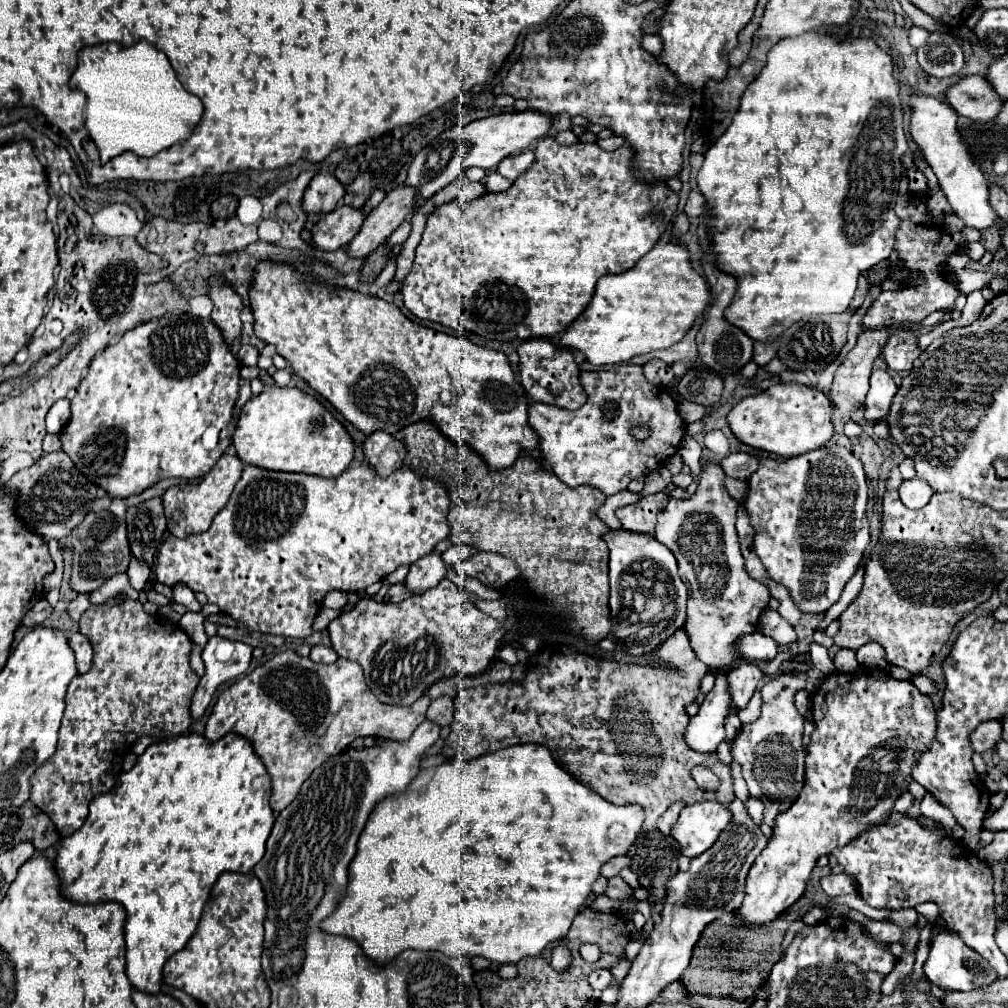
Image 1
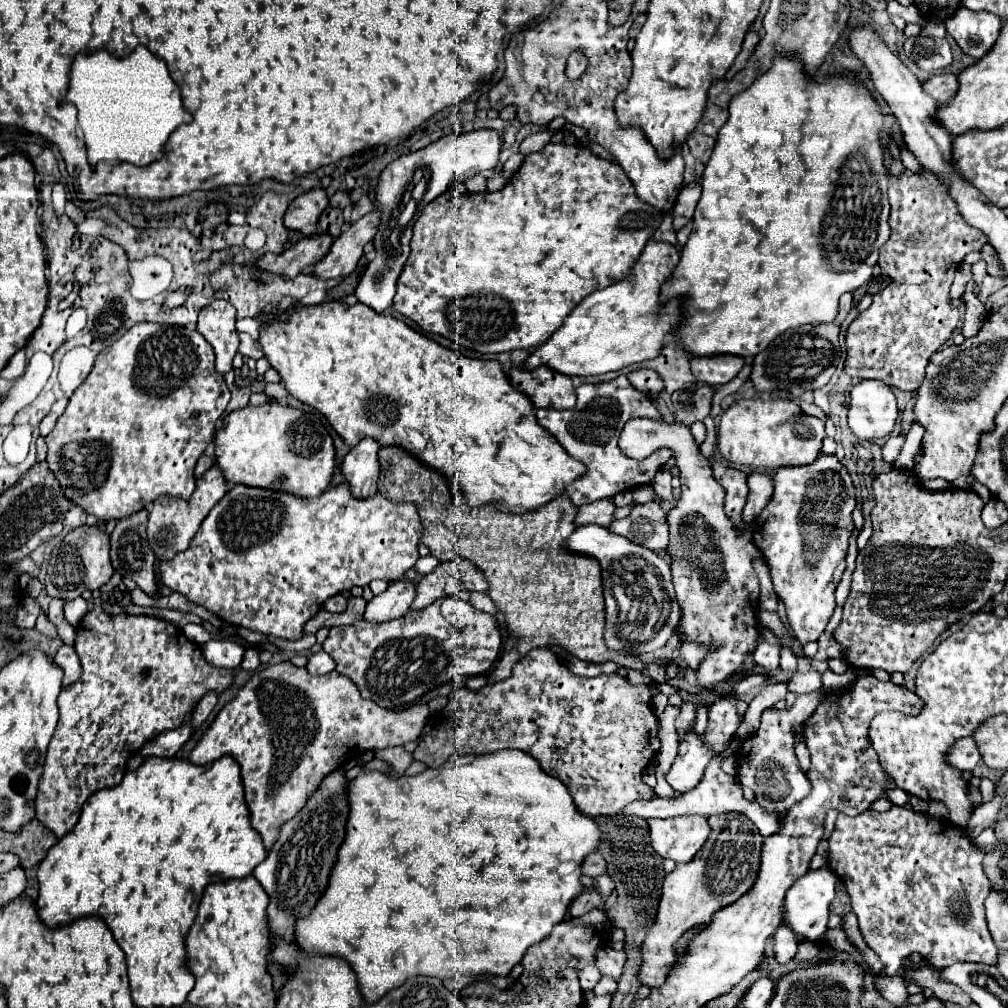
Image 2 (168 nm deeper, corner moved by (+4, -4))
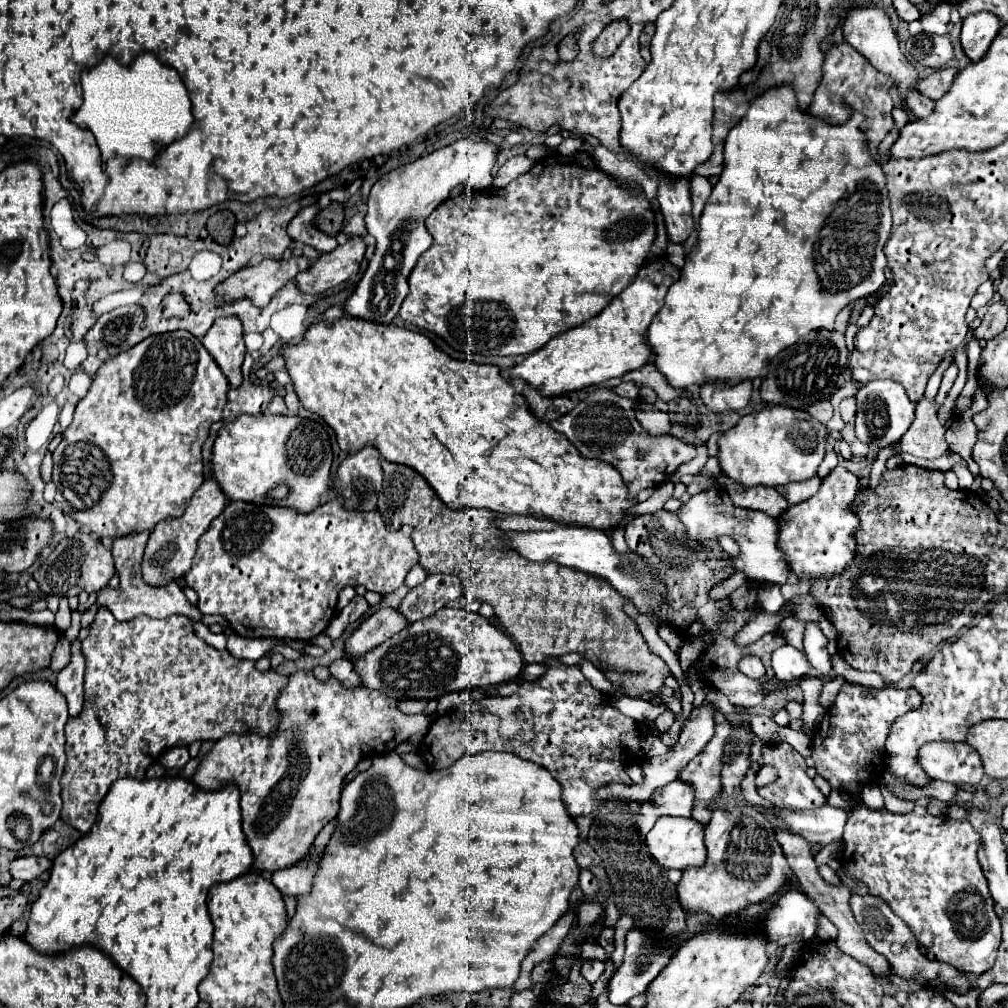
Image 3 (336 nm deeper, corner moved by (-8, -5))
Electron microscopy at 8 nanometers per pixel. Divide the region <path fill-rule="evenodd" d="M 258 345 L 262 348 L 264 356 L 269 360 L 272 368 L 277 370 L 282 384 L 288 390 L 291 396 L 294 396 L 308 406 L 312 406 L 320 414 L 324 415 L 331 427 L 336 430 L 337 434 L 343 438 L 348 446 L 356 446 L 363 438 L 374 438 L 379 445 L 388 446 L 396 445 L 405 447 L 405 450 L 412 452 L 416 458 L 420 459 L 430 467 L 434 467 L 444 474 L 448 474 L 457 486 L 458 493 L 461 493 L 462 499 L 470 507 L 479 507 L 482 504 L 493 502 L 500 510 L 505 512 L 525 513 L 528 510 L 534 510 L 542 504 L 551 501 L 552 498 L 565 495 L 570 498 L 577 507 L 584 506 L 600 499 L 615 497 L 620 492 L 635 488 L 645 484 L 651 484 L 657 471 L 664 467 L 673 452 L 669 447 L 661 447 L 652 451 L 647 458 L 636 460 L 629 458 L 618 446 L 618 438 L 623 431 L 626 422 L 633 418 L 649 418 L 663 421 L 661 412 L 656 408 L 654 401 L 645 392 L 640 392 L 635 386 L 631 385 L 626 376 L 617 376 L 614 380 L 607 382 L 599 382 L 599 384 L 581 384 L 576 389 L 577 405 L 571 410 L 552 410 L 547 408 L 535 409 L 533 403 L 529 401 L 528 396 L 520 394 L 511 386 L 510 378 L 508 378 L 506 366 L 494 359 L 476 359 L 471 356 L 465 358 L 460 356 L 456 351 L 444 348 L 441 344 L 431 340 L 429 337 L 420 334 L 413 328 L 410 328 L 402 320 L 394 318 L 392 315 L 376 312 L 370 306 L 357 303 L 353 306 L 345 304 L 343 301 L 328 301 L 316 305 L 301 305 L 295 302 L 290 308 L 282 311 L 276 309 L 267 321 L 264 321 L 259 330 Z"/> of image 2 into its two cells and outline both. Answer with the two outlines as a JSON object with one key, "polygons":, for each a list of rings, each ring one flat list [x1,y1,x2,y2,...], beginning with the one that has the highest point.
{"polygons":[[[328,301,305,306,295,302,287,310,276,309,270,315,270,318,263,322,259,330,258,345,262,348,262,352,269,360,272,368,277,370,288,393,324,415,331,427,343,438,345,444,350,447,356,446,363,438,370,437,374,438,382,447,388,445,405,447,405,450,412,452,423,463,448,474,454,481,454,485,457,486,458,493,461,493,462,499,470,507,479,507,482,504,493,502,502,511,525,513,546,504,552,498,562,496,565,486,582,476,586,471,585,465,581,465,581,462,571,458,568,452,561,447,561,444,552,435,549,435,545,428,539,425,533,403,529,401,528,396,513,389,506,370,503,374,506,366,494,359,484,360,481,358,478,360,474,356,468,358,460,356,456,351,444,348,436,341,427,338,423,333,420,334,413,330,402,320,398,320,389,314,376,312,370,306,363,305,363,303,349,306,343,301]],[[626,376,599,384,581,384,576,389,577,405,571,410,536,409,537,422,552,435,571,458,585,465,585,473,565,486,563,495,577,507,600,499,615,497,620,492,645,484,651,484,657,471,664,467,673,452,669,447,652,451,647,458,629,458,618,446,618,438,626,422,633,418,649,418,663,421,661,412,645,392,631,385]]]}

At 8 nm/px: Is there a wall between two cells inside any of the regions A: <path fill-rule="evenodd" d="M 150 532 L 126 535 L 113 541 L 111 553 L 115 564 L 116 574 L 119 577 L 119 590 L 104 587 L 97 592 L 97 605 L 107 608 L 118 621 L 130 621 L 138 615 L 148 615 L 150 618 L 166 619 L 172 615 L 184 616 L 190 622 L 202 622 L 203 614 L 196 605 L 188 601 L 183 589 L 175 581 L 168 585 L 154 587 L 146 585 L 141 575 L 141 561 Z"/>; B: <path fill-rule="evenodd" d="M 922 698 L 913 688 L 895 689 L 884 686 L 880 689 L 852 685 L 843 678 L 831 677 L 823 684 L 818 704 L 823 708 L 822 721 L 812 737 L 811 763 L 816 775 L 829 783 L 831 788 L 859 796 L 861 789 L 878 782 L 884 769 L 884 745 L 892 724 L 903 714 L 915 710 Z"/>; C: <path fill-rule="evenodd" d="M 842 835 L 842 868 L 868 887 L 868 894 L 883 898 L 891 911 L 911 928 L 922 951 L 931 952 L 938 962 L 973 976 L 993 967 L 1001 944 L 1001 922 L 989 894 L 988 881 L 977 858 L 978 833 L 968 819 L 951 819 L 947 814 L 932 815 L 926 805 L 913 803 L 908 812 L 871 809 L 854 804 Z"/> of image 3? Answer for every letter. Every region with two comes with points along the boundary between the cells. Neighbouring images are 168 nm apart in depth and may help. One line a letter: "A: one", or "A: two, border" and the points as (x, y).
A: one
B: two, border (843, 681), (832, 703), (823, 710)
C: one

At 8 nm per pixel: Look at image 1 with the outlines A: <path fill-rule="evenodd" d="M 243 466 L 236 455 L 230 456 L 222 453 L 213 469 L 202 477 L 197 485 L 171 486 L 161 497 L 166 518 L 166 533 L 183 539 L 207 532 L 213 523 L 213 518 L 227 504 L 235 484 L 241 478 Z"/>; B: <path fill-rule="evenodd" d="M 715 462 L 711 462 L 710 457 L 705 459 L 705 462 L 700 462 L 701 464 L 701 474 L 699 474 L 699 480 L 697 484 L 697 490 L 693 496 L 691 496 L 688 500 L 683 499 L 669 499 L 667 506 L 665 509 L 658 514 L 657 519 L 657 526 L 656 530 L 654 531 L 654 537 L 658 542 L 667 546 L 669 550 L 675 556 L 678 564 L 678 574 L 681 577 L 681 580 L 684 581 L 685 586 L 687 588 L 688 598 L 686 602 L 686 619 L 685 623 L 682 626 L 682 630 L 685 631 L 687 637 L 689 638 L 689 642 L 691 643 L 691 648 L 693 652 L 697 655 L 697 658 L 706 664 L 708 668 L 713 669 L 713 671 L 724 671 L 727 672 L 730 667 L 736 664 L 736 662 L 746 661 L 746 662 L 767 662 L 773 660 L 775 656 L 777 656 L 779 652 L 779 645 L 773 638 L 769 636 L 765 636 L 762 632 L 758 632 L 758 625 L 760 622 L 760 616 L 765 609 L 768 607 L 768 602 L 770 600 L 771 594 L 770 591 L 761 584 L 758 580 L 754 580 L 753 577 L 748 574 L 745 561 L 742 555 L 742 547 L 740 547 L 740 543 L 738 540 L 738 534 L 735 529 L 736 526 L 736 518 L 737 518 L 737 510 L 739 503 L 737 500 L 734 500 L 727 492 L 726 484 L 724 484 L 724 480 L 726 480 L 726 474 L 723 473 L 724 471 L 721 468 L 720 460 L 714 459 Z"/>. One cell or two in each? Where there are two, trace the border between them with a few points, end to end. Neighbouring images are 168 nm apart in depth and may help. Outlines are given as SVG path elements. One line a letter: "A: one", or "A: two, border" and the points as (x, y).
A: one
B: two, border (757, 632), (746, 634), (737, 643), (737, 652), (741, 659)

